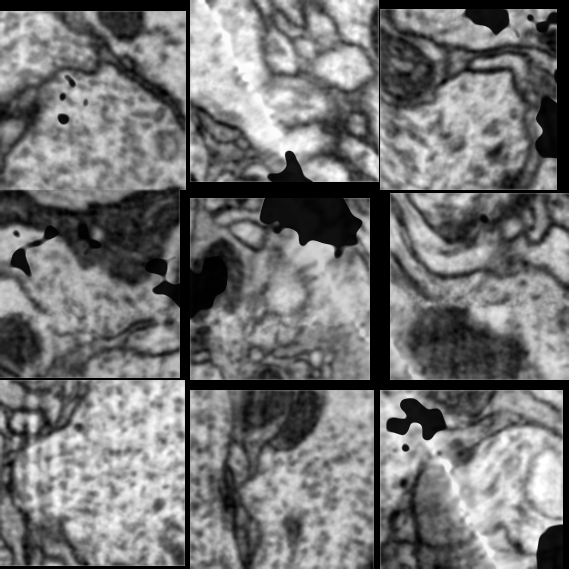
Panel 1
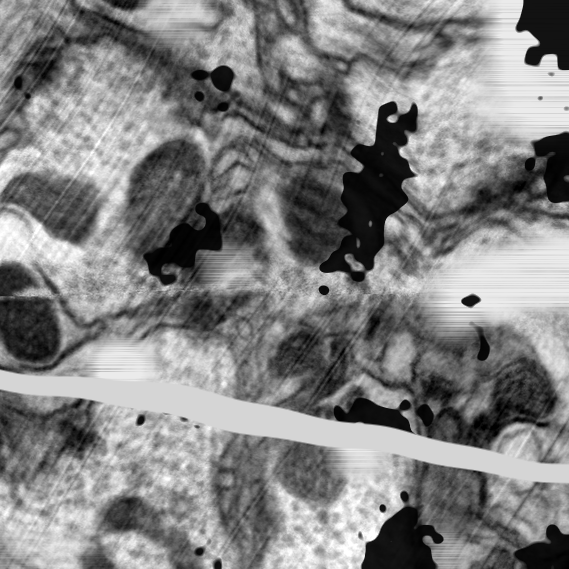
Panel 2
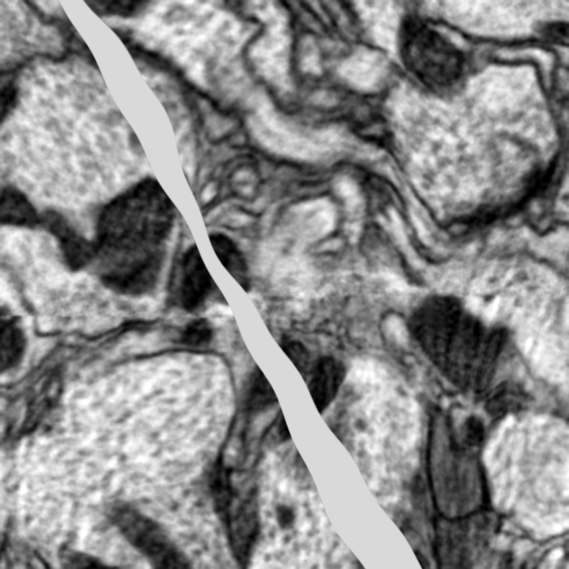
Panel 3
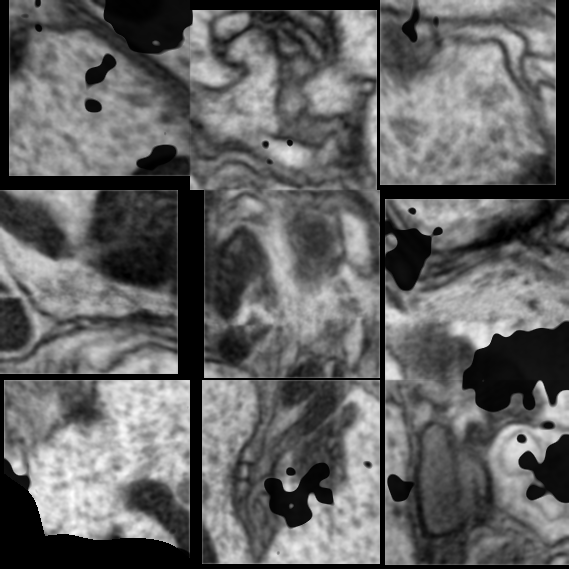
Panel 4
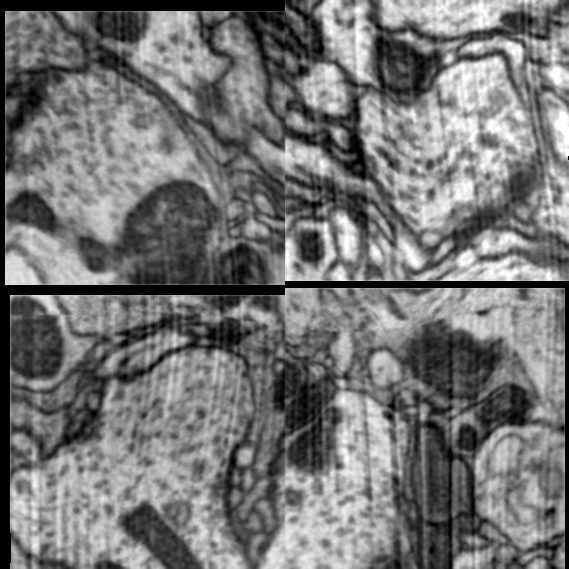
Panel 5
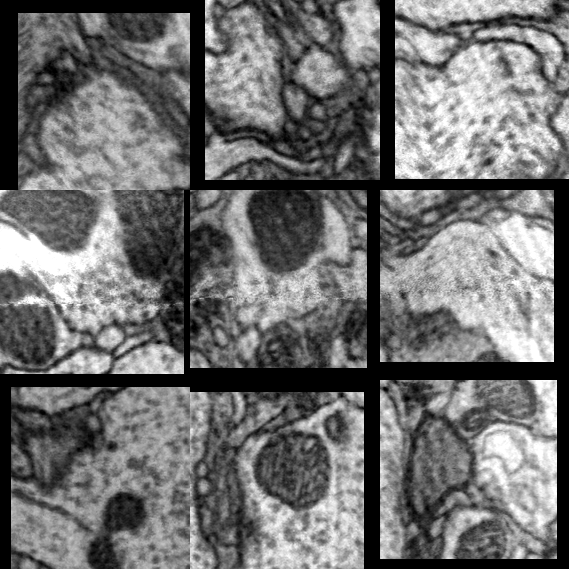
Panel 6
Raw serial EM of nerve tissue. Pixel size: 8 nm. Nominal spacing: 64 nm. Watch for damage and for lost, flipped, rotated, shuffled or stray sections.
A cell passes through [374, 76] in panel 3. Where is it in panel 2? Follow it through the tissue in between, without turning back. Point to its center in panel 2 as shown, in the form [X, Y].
[299, 59]

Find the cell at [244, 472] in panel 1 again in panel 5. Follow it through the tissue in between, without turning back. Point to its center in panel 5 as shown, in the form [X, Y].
[245, 455]

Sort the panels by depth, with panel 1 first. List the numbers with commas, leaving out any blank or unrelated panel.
1, 3, 5, 4, 2, 6

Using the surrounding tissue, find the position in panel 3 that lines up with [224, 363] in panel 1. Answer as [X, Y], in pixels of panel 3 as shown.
[229, 352]

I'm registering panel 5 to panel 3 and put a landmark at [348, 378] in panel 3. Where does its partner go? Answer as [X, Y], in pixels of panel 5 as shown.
[331, 404]

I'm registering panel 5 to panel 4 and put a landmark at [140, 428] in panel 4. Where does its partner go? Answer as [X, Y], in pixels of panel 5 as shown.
[133, 443]

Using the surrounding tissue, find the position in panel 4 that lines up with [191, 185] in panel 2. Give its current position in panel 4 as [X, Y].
[164, 207]

